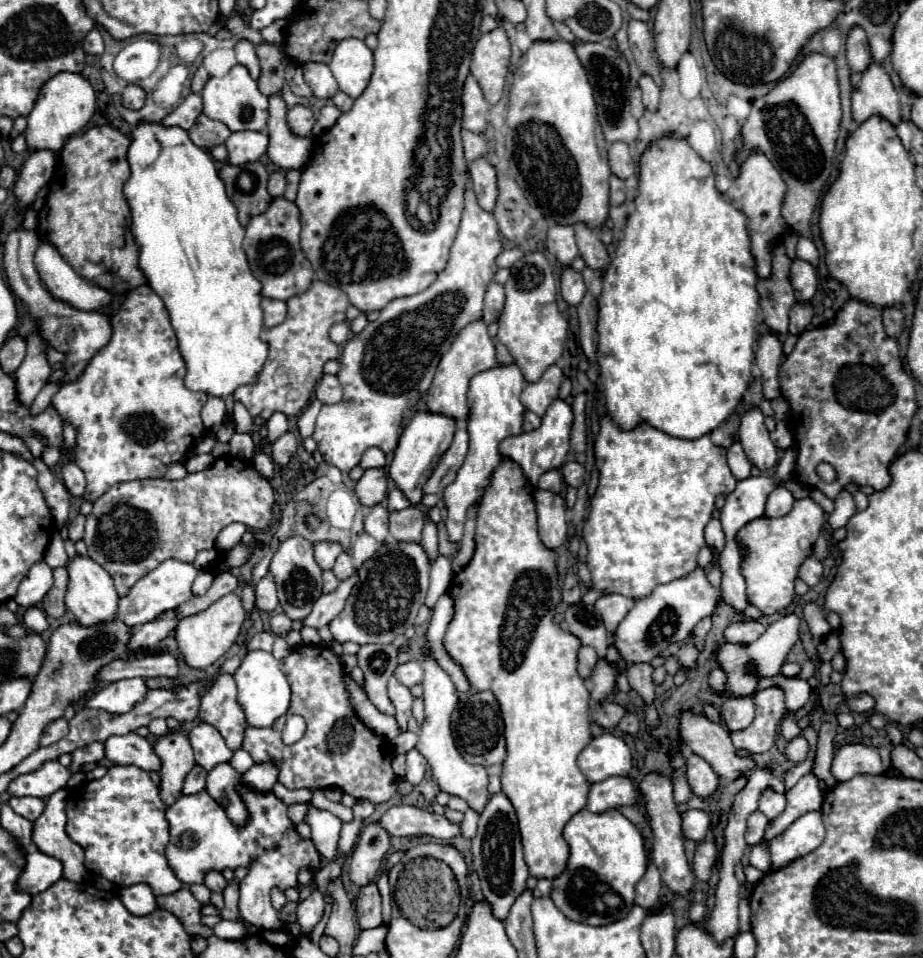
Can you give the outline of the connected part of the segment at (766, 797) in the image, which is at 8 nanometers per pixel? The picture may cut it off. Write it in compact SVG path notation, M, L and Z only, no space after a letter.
M764 791L762 799L760 799L760 811L768 817L768 819L776 819L786 807L786 799L784 795L778 795L774 791Z

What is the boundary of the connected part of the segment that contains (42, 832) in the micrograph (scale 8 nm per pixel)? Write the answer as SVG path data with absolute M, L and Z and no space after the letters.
M60 789L48 799L44 813L34 821L32 841L42 853L62 861L64 877L68 881L80 883L84 881L88 871L84 867L84 849L78 843L74 843L66 833L66 813L64 813L66 795L68 791Z

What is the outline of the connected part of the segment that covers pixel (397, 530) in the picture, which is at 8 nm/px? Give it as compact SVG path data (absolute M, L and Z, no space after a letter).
M416 507L394 511L390 513L390 535L398 539L398 543L420 543L424 523L426 515Z

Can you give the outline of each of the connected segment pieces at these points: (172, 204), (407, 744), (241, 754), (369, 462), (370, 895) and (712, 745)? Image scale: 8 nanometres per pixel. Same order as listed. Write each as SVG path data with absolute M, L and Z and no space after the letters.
M160 123L134 127L128 163L132 175L124 183L124 197L132 211L130 231L140 247L140 269L148 285L164 301L176 331L180 353L186 361L184 383L192 391L226 399L240 385L256 383L268 357L268 343L260 339L264 327L260 281L254 279L242 249L244 229L238 223L236 207L226 197L224 183L216 173L210 153L196 147L180 127L164 127Z
M406 731L392 740L392 744L397 754L406 754L408 751L415 747L417 741L417 734Z
M238 749L238 751L234 751L234 757L232 757L232 767L236 767L236 771L240 771L240 773L244 773L244 771L248 771L248 767L252 767L254 765L254 761L252 761L252 757L244 751L244 749Z
M378 447L364 451L362 463L360 463L362 469L374 469L374 467L384 467L384 465L386 465L386 455Z
M374 883L360 889L360 893L356 897L356 915L358 915L358 927L362 931L382 925L380 893L378 893L378 887Z
M682 713L680 719L680 733L682 733L682 741L688 745L688 749L692 753L696 753L698 757L702 757L712 769L714 773L724 779L724 781L736 781L742 775L750 775L756 769L756 761L752 757L740 757L736 753L736 749L732 747L730 741L730 733L728 729L724 729L718 723L712 723L708 717L704 715L694 715L694 713Z

